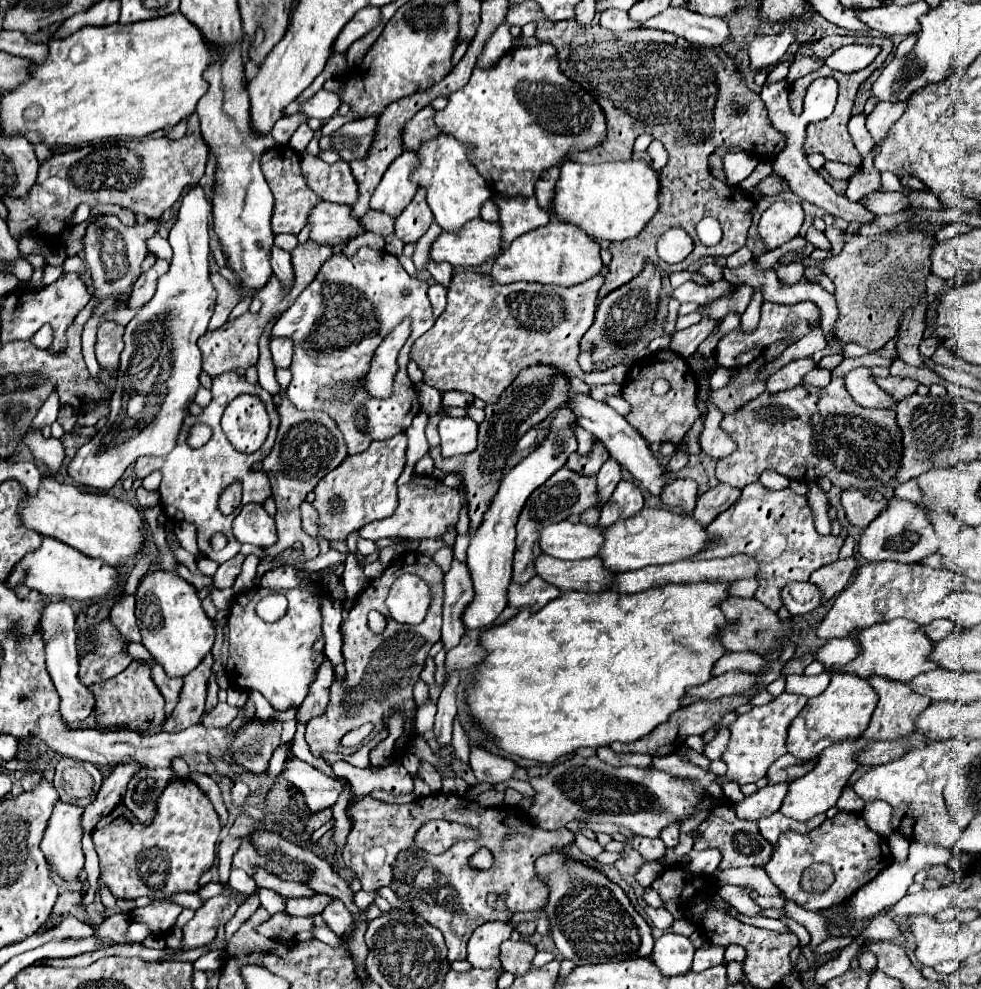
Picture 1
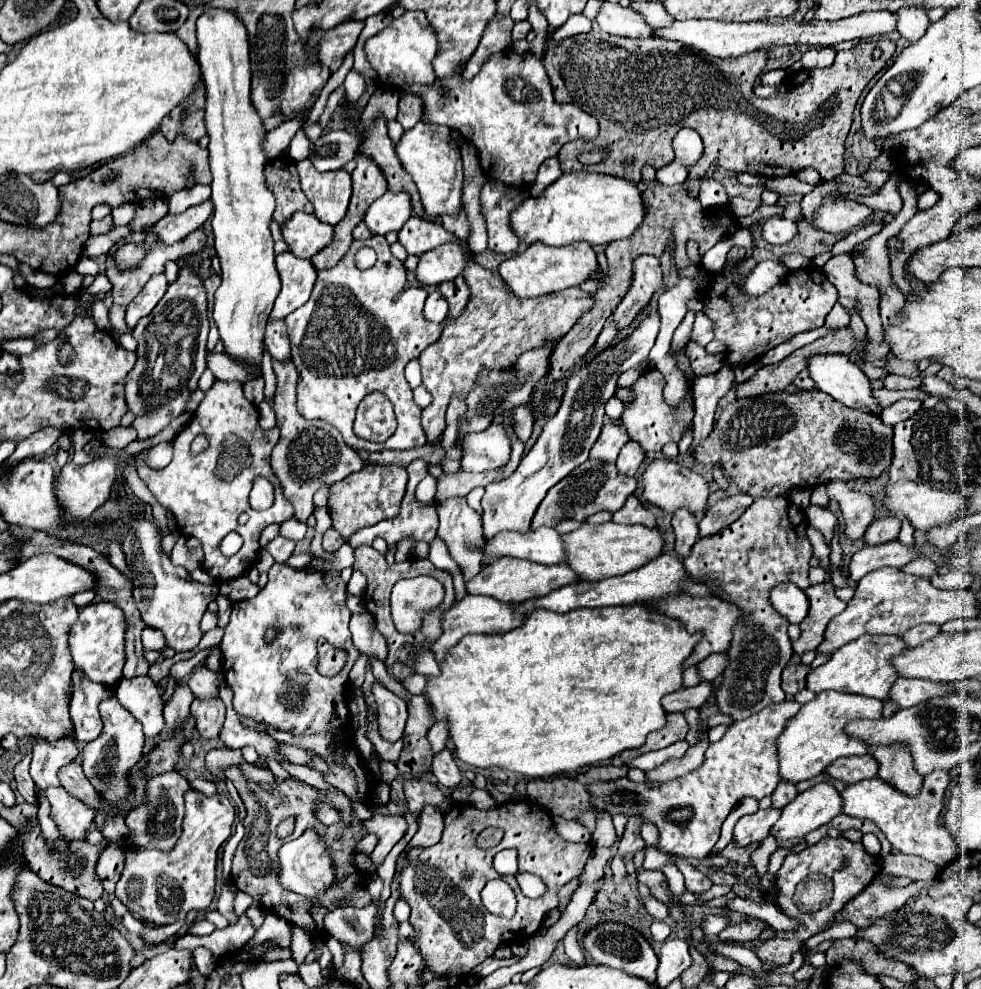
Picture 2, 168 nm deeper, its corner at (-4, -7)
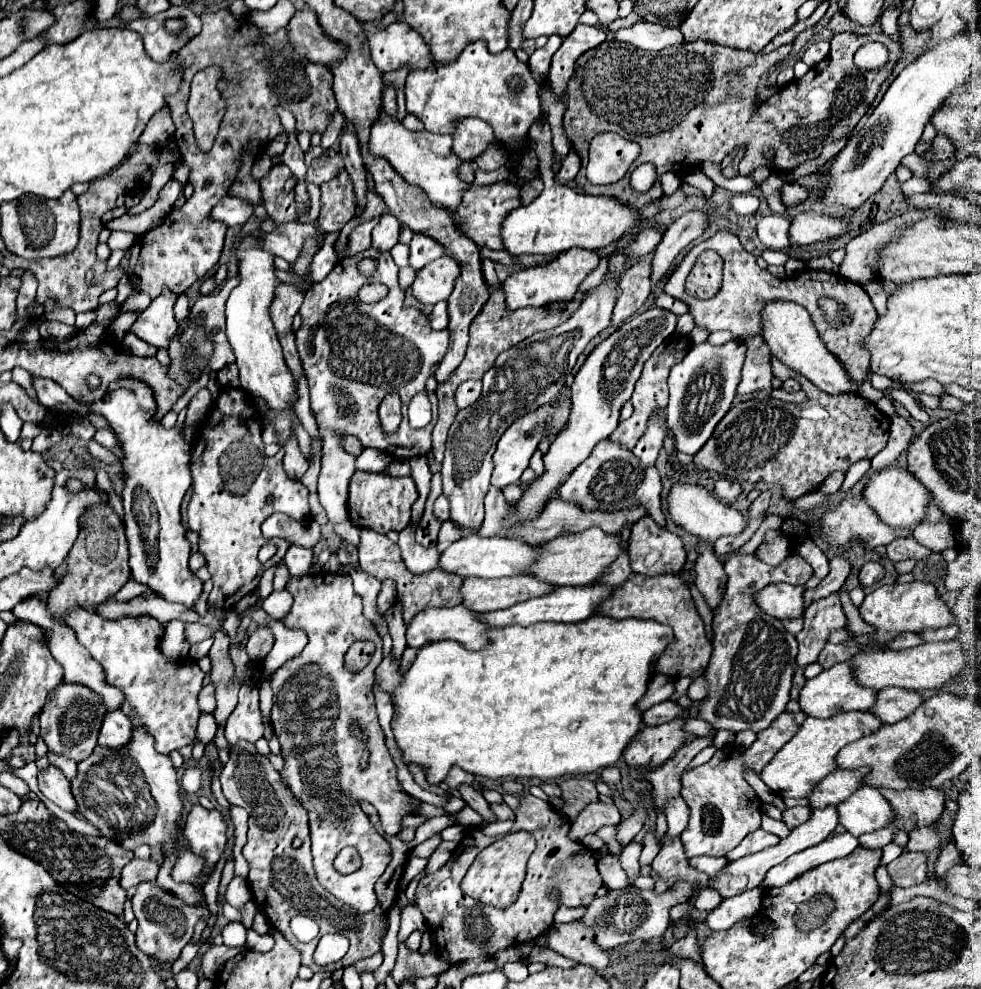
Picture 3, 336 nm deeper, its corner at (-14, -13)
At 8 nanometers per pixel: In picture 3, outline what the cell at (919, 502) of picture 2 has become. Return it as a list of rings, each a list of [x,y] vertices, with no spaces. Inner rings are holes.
[[[889,466],[885,470],[869,474],[863,488],[863,498],[879,514],[879,518],[893,528],[915,528],[923,520],[927,504],[931,500],[927,488],[923,488],[923,484],[919,484],[919,480],[913,478],[913,474],[909,474],[909,470],[901,466]]]

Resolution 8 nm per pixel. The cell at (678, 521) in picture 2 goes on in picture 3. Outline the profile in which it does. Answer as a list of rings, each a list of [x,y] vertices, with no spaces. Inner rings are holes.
[[[701,544],[701,554],[695,562],[695,574],[697,574],[699,592],[705,596],[707,606],[711,610],[715,610],[715,604],[719,604],[723,600],[727,574],[723,572],[719,558],[707,544]]]

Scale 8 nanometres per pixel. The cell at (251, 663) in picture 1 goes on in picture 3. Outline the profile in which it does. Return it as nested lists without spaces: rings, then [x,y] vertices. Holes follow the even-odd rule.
[[[321,572],[315,576],[291,578],[287,590],[293,594],[295,602],[285,618],[285,626],[307,632],[309,642],[299,656],[287,660],[271,678],[271,688],[275,692],[271,724],[285,760],[281,778],[309,814],[313,868],[323,888],[345,904],[351,904],[357,912],[371,912],[377,906],[373,886],[391,862],[391,848],[359,808],[359,802],[367,800],[377,808],[383,830],[391,836],[403,830],[401,820],[409,814],[417,814],[421,802],[401,788],[397,766],[389,756],[383,730],[377,722],[373,672],[383,660],[383,642],[375,626],[363,616],[361,596],[355,594],[349,574]],[[357,640],[371,640],[377,644],[377,650],[363,670],[353,672],[345,666],[345,654]],[[353,722],[359,722],[369,734],[367,746],[349,734]],[[365,748],[371,750],[371,764],[361,770],[359,756],[363,756]],[[345,846],[357,846],[363,860],[361,868],[349,876],[333,868],[337,852]]]

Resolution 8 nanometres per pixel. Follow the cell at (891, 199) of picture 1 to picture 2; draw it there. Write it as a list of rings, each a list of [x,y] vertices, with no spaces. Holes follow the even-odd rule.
[[[829,200],[817,210],[813,226],[819,230],[827,230],[827,232],[845,232],[845,230],[851,230],[863,224],[871,214],[873,210],[861,202]]]

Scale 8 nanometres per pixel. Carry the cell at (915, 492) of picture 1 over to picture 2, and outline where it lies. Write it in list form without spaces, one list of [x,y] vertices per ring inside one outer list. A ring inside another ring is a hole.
[[[903,519],[901,522],[901,530],[898,539],[903,542],[903,544],[914,544],[915,539],[913,536],[914,528],[909,523],[907,519]]]

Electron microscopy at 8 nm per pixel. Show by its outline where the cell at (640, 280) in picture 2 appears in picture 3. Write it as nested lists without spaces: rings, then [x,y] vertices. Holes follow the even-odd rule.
[[[689,210],[665,230],[661,244],[655,248],[655,254],[653,254],[655,256],[655,268],[651,276],[653,284],[657,284],[657,280],[667,274],[671,262],[683,250],[683,246],[693,242],[693,238],[699,238],[707,230],[707,226],[709,226],[707,212]]]

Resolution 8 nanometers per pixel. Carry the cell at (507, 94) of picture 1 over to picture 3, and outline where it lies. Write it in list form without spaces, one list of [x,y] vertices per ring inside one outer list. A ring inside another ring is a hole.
[[[483,40],[467,44],[467,48],[451,62],[437,62],[429,70],[411,70],[405,80],[407,112],[417,116],[427,132],[449,134],[453,132],[453,122],[463,116],[475,116],[485,120],[495,130],[499,144],[507,148],[509,154],[517,154],[517,138],[527,134],[527,128],[537,120],[537,82],[533,80],[529,66],[515,58],[515,52],[507,48],[501,54],[491,54]]]

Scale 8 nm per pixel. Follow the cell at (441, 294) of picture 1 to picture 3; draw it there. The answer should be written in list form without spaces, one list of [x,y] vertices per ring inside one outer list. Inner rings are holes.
[[[439,302],[433,306],[433,312],[429,316],[431,328],[435,330],[445,330],[449,324],[449,316],[447,316],[447,302]]]

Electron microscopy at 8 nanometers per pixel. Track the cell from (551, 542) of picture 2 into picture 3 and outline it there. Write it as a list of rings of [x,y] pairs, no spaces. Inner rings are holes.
[[[477,532],[459,538],[449,548],[445,548],[439,556],[439,568],[443,572],[459,574],[463,578],[477,576],[477,578],[501,578],[501,576],[513,576],[523,572],[531,560],[539,556],[539,550],[535,546],[529,546],[519,540],[507,540],[507,538],[481,538]]]

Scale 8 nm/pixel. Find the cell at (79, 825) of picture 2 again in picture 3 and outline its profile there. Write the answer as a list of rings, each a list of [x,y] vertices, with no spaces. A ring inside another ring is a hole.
[[[49,764],[45,770],[39,772],[39,792],[47,800],[55,802],[59,808],[67,812],[77,812],[75,798],[71,796],[71,784],[57,766]]]

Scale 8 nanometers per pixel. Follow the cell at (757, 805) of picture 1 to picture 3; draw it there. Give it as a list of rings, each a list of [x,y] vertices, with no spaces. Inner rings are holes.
[[[759,828],[755,832],[751,832],[749,836],[745,836],[737,848],[733,848],[731,852],[727,852],[727,860],[739,860],[739,858],[743,858],[747,854],[761,852],[761,850],[765,850],[769,846],[775,846],[777,842],[779,842],[779,838],[775,834],[765,832],[765,830]]]

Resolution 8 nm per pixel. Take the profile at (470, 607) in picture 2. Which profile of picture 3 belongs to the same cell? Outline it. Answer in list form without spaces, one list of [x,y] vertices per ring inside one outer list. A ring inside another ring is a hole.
[[[425,608],[419,612],[407,628],[407,644],[411,648],[421,648],[427,642],[455,640],[465,648],[479,650],[487,644],[485,624],[475,620],[477,612],[467,612],[467,608]]]

